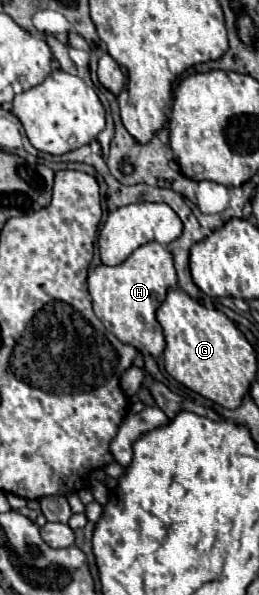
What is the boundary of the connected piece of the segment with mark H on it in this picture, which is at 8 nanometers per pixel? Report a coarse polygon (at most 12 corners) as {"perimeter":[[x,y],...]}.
{"perimeter":[[151,241],[91,269],[95,315],[119,341],[159,357],[155,311],[177,285]]}

